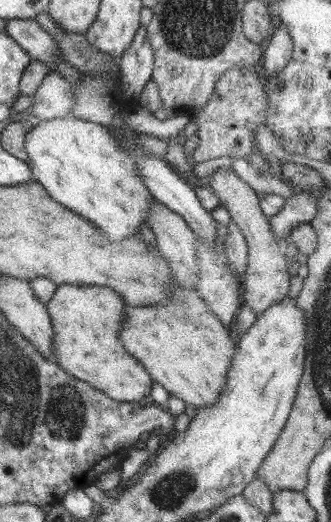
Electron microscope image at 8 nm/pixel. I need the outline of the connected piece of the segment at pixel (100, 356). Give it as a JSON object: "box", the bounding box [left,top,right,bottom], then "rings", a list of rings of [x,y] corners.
{"box":[44,285,152,403],"rings":[[[59,285],[44,307],[53,329],[55,361],[63,371],[71,373],[75,379],[86,382],[113,401],[133,403],[143,397],[148,400],[152,379],[143,365],[117,341],[117,333],[123,323],[123,301],[115,291],[97,285]]]}

